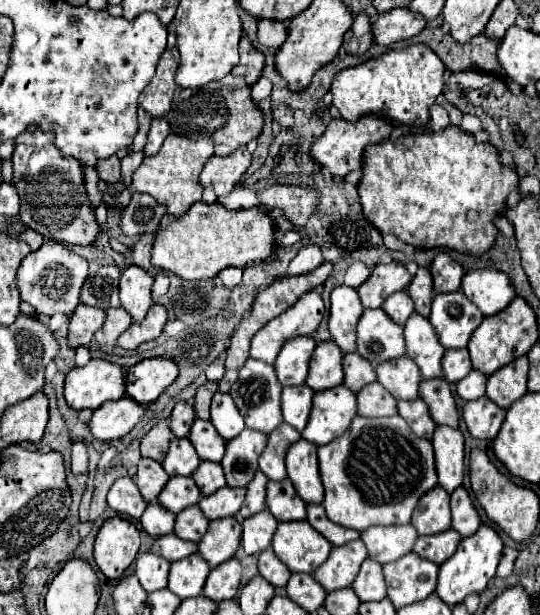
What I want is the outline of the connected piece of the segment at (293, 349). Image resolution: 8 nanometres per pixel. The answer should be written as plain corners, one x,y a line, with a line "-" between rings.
296,337
284,343
280,355
276,357
274,369
282,385
302,385
308,375
308,363
316,349
312,337

